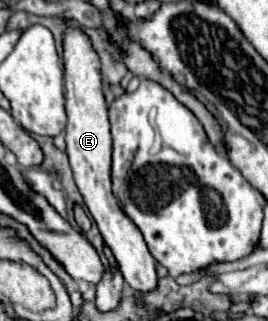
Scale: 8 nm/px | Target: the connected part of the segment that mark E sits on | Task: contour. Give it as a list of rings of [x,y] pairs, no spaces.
[[[67,30],[65,34],[65,110],[67,110],[67,156],[73,168],[75,184],[83,196],[83,202],[99,226],[105,244],[111,248],[125,282],[139,292],[149,292],[157,286],[155,260],[147,250],[147,244],[139,228],[125,216],[111,190],[111,130],[107,120],[107,104],[101,90],[99,58],[91,48],[91,42],[79,30]]]

